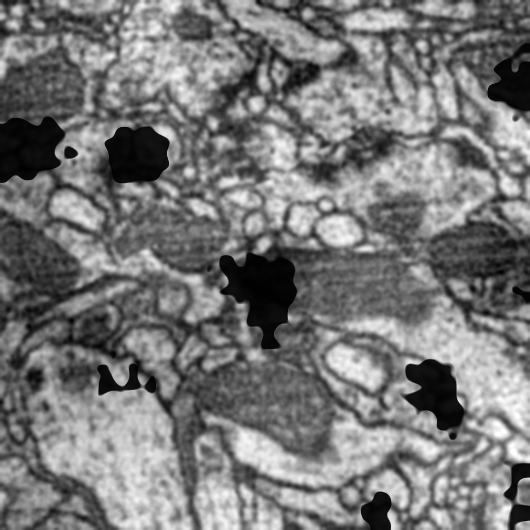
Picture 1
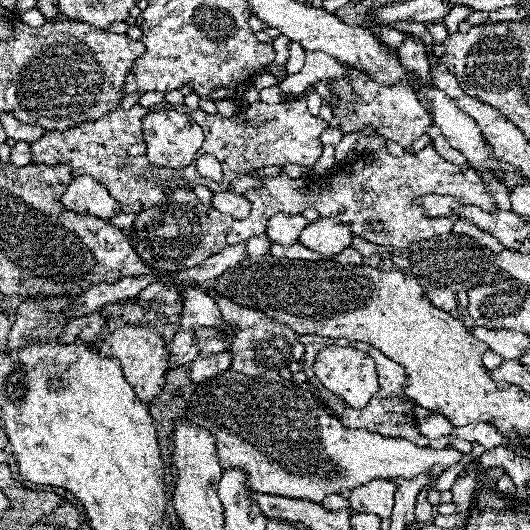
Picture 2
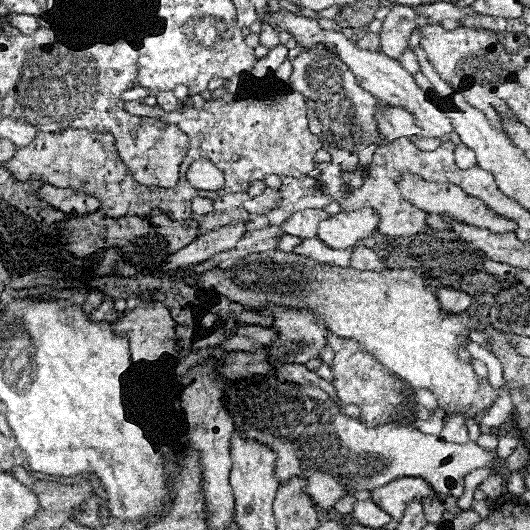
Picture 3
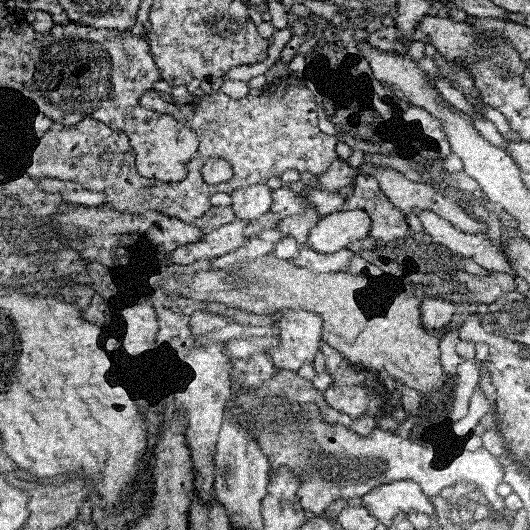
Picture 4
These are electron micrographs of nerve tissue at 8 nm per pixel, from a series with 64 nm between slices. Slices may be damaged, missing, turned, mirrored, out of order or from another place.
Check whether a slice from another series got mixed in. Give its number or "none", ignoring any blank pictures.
none

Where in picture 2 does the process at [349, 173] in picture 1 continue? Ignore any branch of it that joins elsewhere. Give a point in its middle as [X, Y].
[378, 196]

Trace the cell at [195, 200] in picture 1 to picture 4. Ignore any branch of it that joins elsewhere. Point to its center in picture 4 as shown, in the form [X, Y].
[253, 202]

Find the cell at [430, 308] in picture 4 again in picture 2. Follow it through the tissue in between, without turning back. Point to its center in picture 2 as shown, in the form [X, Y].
[445, 299]

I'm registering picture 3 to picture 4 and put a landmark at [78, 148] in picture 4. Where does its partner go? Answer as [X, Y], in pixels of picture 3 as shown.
[65, 153]

